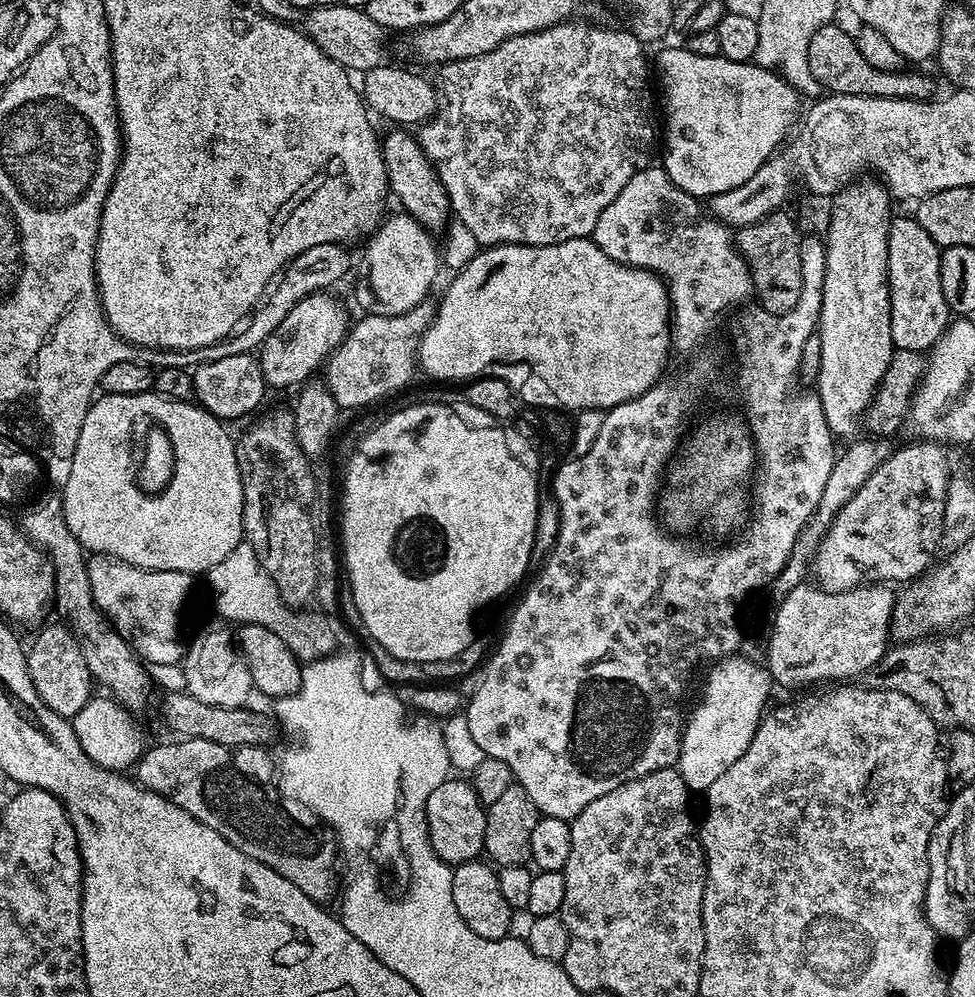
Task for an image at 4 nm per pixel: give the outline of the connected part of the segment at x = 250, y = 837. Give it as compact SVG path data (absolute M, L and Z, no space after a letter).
M180 738L175 741L177 744L160 744L157 748L149 747L144 755L136 761L134 765L134 779L141 788L149 788L154 794L164 796L170 802L174 802L174 806L178 806L182 810L186 810L186 814L190 814L194 818L198 818L198 822L202 822L206 826L210 826L210 830L218 830L218 834L222 834L222 838L226 838L226 842L230 842L230 846L234 846L238 850L242 850L242 854L246 854L250 858L254 858L258 862L262 862L262 866L270 866L270 870L274 870L278 874L282 874L282 878L290 878L290 882L294 882L294 886L298 886L298 890L302 890L302 894L306 894L306 898L310 898L316 904L327 905L327 900L337 895L338 884L336 888L336 852L338 853L338 845L335 835L331 828L324 821L317 818L306 806L302 806L297 800L285 799L278 787L278 768L272 760L267 756L265 749L260 746L237 746L228 748L225 744L218 742L210 742L209 740L197 740L195 738Z

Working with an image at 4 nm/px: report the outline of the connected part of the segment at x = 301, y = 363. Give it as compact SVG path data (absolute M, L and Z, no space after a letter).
M328 290L316 291L302 298L282 318L278 330L270 334L258 349L260 369L264 375L264 383L269 389L292 388L303 385L313 379L319 366L339 348L344 337L348 335L350 319L344 304Z

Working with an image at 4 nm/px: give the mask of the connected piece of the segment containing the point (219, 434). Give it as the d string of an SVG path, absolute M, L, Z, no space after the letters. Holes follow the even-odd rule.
M153 390L142 394L100 394L93 399L92 404L86 410L86 418L82 418L82 431L78 434L78 446L74 446L74 454L67 461L68 477L64 480L64 517L66 526L70 526L70 534L78 538L78 542L89 553L102 556L113 556L127 564L133 564L139 568L145 568L151 572L158 570L174 570L175 572L191 572L193 574L206 574L212 567L217 566L236 546L245 539L244 535L244 487L238 470L238 458L236 457L236 446L234 436L227 432L225 425L216 416L211 416L206 409L195 402L187 400L169 400L167 396L161 396ZM159 426L163 428L173 446L173 456L176 459L173 470L173 478L162 492L156 495L148 495L137 483L138 452L132 449L132 439L140 427Z

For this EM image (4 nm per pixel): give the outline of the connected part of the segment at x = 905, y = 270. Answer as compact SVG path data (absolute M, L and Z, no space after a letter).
M911 215L893 219L888 235L888 293L890 334L896 348L927 353L948 328L950 313L946 298L942 298L941 251Z

